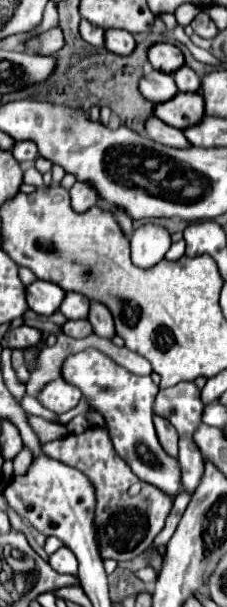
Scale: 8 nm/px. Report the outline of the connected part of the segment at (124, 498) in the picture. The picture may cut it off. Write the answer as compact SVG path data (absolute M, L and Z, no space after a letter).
M89 427L81 435L69 433L63 439L45 443L43 453L71 467L77 467L95 485L95 495L97 495L95 523L99 529L97 541L103 559L129 561L151 547L153 539L165 527L165 519L173 509L173 499L155 485L141 481L131 471L131 467L115 453L107 427Z

